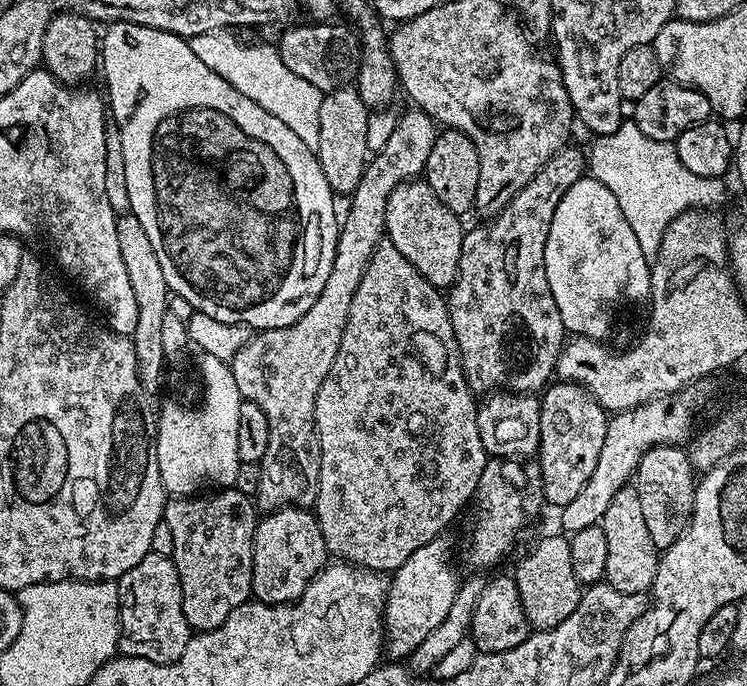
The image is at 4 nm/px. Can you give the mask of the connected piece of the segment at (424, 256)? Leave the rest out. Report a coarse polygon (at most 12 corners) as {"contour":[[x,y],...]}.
{"contour":[[423,179],[386,202],[384,231],[439,290],[460,275],[466,231]]}

